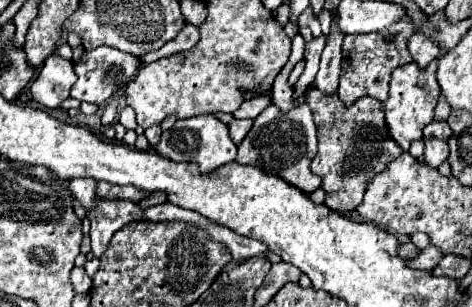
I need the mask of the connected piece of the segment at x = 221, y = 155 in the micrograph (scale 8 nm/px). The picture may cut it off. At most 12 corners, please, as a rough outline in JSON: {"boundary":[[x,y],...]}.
{"boundary":[[211,114],[177,120],[153,146],[203,172],[233,162],[227,124]]}

